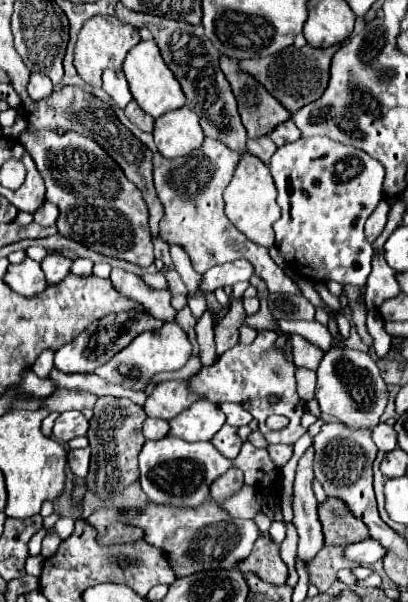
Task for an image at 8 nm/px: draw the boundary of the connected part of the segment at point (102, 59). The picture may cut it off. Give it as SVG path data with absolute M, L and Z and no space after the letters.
M93 16L89 22L83 24L79 30L79 38L75 44L75 54L73 54L73 66L77 68L79 76L89 82L91 86L101 86L101 74L105 68L111 70L121 70L121 64L127 56L127 52L139 44L139 32L135 26L121 22L115 16Z

